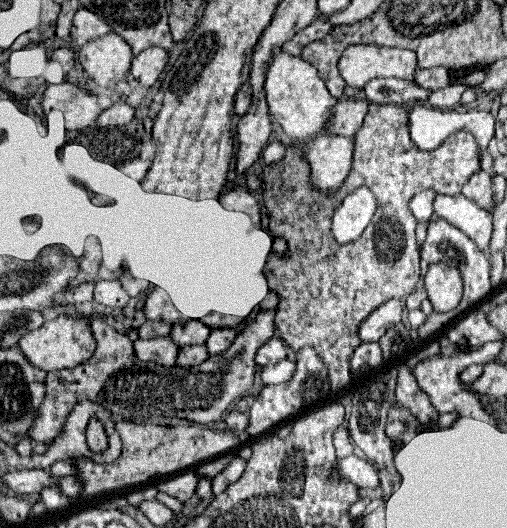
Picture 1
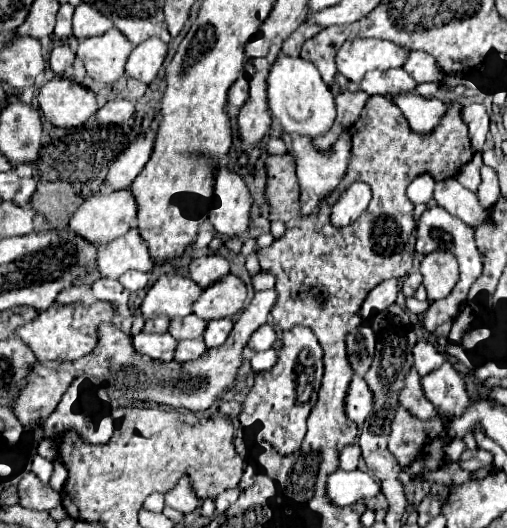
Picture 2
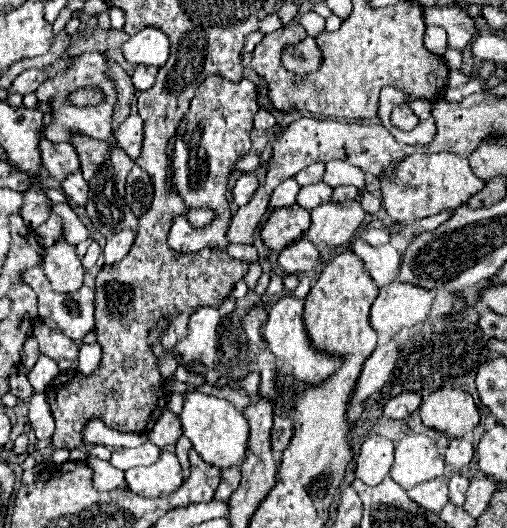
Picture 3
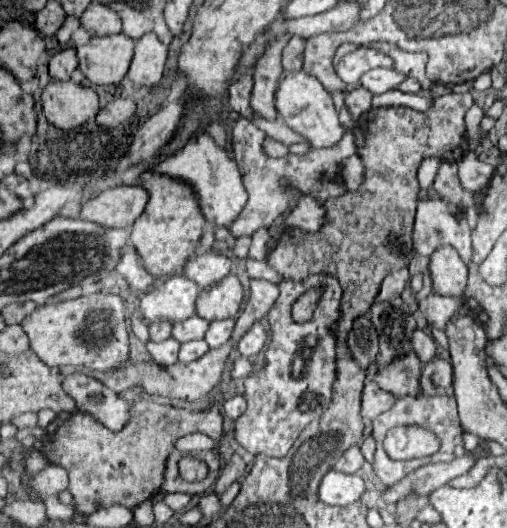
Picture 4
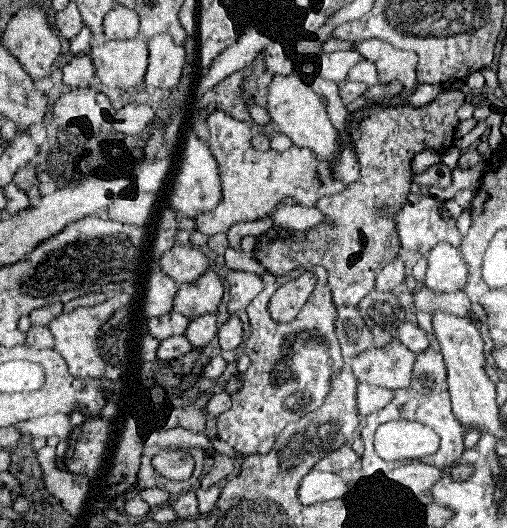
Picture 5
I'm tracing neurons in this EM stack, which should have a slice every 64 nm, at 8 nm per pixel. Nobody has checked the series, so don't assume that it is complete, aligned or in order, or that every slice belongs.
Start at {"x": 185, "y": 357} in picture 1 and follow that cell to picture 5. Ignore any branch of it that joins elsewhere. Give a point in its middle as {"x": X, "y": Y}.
{"x": 175, "y": 347}

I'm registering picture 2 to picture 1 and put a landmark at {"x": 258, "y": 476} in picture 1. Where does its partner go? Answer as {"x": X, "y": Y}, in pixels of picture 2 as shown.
{"x": 265, "y": 489}

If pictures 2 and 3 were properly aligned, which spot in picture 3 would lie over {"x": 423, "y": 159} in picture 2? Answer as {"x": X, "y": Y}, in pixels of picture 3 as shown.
{"x": 92, "y": 381}

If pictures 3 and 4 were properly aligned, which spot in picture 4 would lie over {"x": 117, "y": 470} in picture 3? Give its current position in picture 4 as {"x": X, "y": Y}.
{"x": 404, "y": 68}

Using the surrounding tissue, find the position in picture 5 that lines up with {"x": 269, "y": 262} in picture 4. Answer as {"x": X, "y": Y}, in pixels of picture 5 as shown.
{"x": 250, "y": 258}

